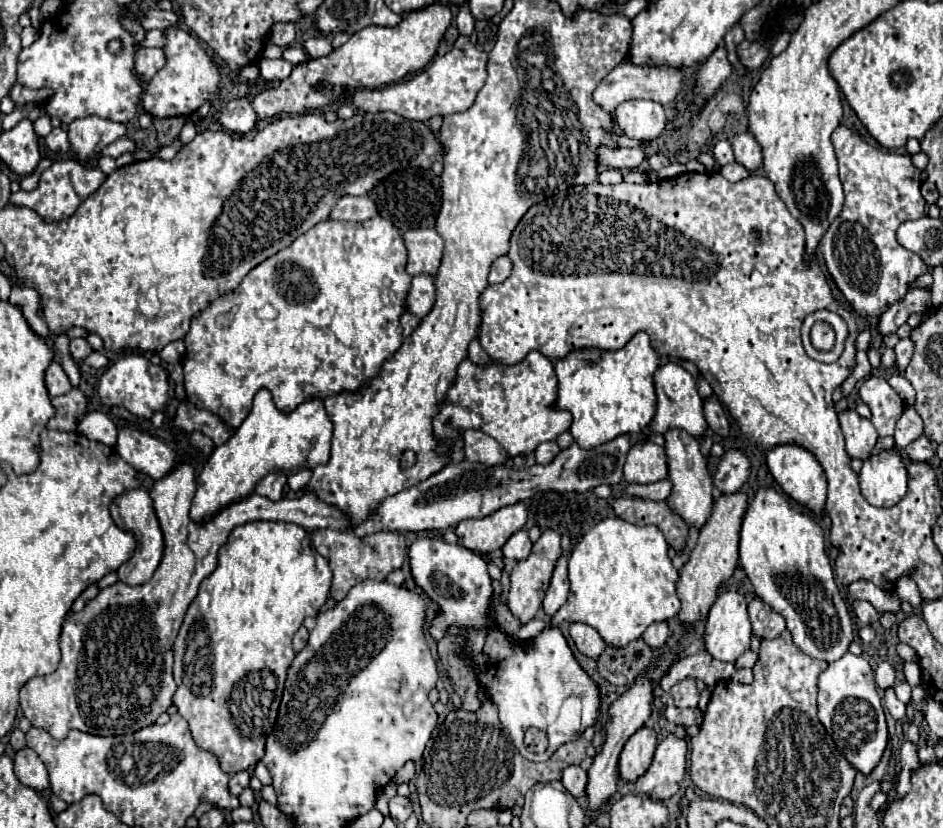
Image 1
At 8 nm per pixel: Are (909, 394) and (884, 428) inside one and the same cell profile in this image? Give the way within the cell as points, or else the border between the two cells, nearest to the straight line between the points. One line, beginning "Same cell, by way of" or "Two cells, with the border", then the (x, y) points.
Two cells, with the border (887, 376), (889, 384), (897, 391), (897, 394), (901, 396), (906, 406)

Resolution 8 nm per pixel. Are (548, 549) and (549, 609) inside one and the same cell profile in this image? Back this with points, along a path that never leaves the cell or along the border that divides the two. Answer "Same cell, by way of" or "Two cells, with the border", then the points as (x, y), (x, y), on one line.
Two cells, with the border (542, 608), (543, 598), (549, 589), (551, 578), (553, 577), (554, 567), (557, 565), (558, 559), (564, 555)

